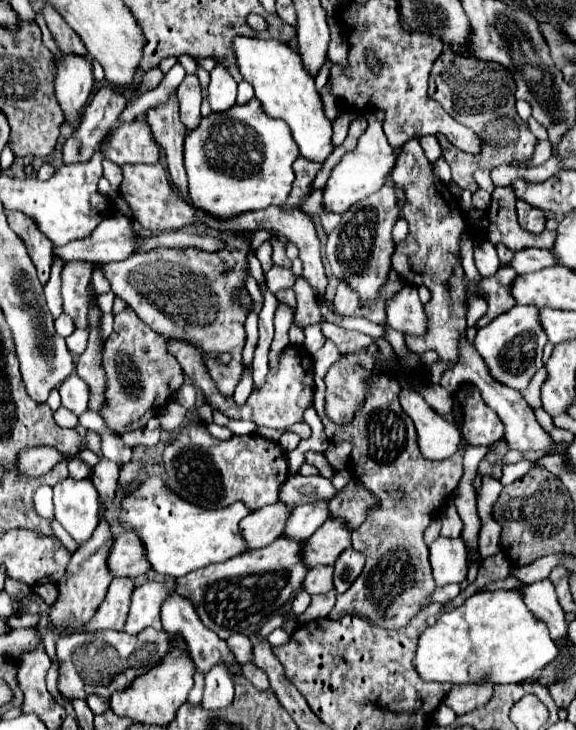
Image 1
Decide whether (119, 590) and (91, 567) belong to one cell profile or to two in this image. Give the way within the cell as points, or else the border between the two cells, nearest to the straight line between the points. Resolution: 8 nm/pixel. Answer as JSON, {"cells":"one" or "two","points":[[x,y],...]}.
{"cells":"two","points":[[82,632],[84,623],[90,621],[95,615],[97,608],[103,603],[114,577]]}

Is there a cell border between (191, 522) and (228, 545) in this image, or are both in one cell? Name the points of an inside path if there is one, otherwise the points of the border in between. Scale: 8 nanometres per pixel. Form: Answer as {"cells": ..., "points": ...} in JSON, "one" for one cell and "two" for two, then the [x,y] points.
{"cells":"one","points":[[210,535]]}

